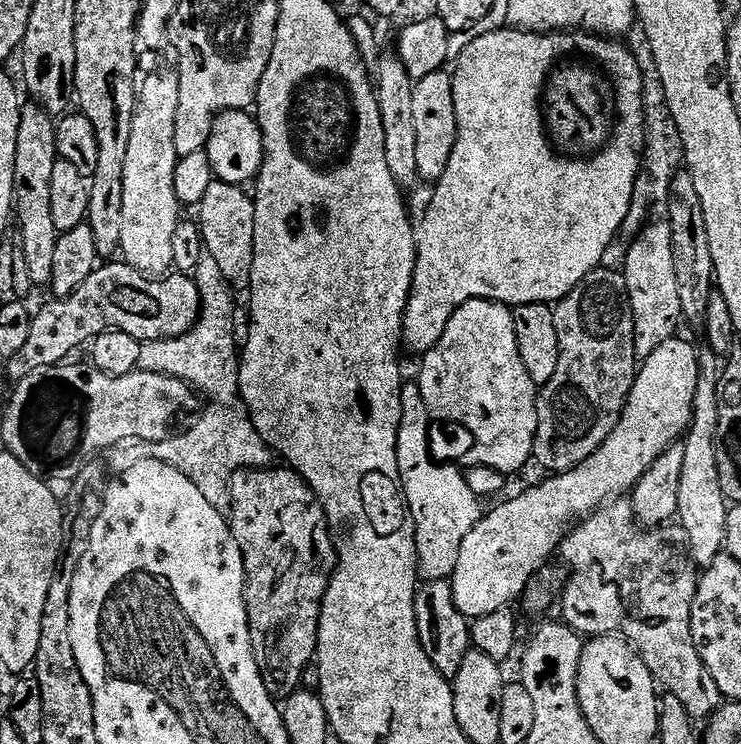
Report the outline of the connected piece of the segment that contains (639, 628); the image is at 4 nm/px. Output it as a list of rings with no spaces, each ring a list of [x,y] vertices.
[[[616,498],[579,521],[565,535],[558,552],[561,557],[564,555],[568,559],[566,564],[570,569],[562,597],[563,623],[569,624],[573,630],[588,638],[619,634],[635,648],[653,677],[663,687],[665,684],[670,695],[678,698],[682,706],[686,706],[686,714],[690,714],[693,721],[707,721],[720,707],[722,697],[718,682],[710,678],[710,670],[706,670],[706,662],[702,662],[694,646],[690,630],[698,565],[688,551],[684,529],[679,526],[663,526],[645,530],[637,523],[631,503],[627,499]]]

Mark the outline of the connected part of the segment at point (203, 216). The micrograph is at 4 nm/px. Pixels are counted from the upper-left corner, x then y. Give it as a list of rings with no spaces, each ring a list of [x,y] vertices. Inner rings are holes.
[[[214,182],[206,190],[206,198],[198,206],[200,233],[204,235],[207,255],[218,262],[222,276],[233,289],[247,289],[252,283],[252,263],[254,262],[254,210],[253,197],[244,193],[243,187],[234,184]]]

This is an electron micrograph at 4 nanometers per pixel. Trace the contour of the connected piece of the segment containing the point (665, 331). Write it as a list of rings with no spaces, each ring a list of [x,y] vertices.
[[[667,222],[651,224],[649,223],[640,235],[629,243],[632,245],[629,246],[622,265],[626,282],[626,299],[634,318],[634,350],[637,361],[640,362],[650,354],[654,354],[654,350],[658,350],[662,342],[672,340],[675,332],[682,328],[682,301],[678,298],[678,278],[674,278],[674,246],[670,226]]]

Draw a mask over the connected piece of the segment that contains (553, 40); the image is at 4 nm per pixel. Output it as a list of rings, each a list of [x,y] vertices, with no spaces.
[[[511,26],[498,29],[498,31],[490,34],[484,34],[480,38],[476,38],[474,42],[467,46],[462,52],[459,59],[455,61],[454,71],[452,72],[452,85],[454,86],[454,110],[456,111],[456,141],[454,142],[454,150],[450,154],[450,162],[446,166],[446,174],[442,174],[442,178],[435,181],[432,192],[432,201],[428,204],[428,209],[424,212],[424,221],[418,224],[418,239],[416,241],[416,269],[414,270],[414,278],[412,279],[412,289],[410,290],[410,298],[408,305],[404,311],[404,335],[403,343],[412,352],[423,354],[437,344],[442,338],[442,334],[446,330],[446,326],[450,322],[450,318],[454,318],[454,314],[468,300],[495,300],[498,304],[507,304],[515,306],[518,304],[546,304],[555,305],[566,294],[570,294],[570,290],[574,290],[574,286],[578,286],[578,282],[582,282],[582,278],[586,278],[591,272],[595,272],[597,268],[605,263],[604,255],[608,252],[608,247],[612,244],[612,239],[617,235],[621,235],[624,223],[628,221],[628,215],[632,209],[636,196],[636,179],[642,176],[642,157],[644,154],[644,116],[643,116],[643,88],[642,74],[639,72],[638,62],[631,50],[625,46],[619,39],[605,38],[597,36],[583,30],[569,30],[567,32],[521,32],[520,29]]]

